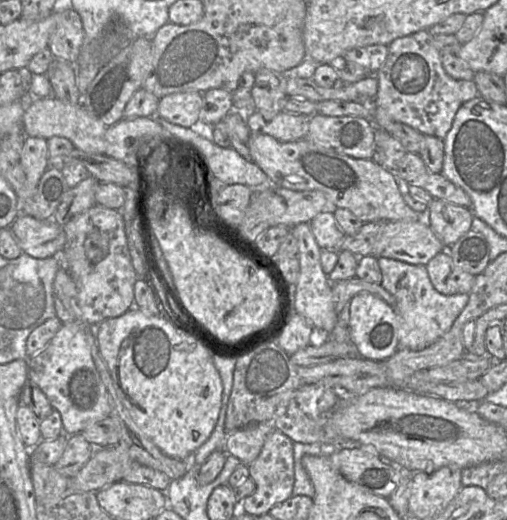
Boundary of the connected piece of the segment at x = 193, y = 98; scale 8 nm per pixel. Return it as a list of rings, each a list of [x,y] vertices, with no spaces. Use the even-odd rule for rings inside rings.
[[[173,93],[159,99],[157,115],[173,124],[190,128],[200,119],[203,93]]]

